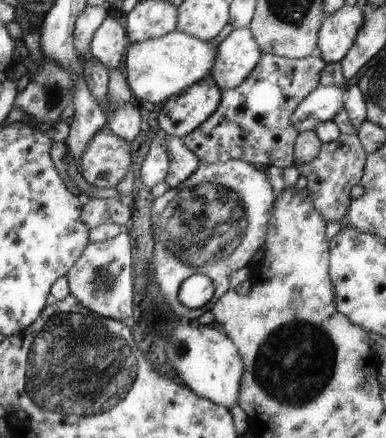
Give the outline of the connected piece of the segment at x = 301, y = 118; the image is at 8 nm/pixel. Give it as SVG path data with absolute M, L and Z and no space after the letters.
M319 85L312 90L291 114L297 132L314 130L319 122L328 121L343 108L346 91L343 87Z

